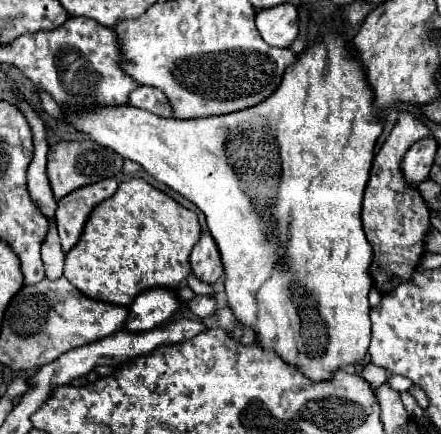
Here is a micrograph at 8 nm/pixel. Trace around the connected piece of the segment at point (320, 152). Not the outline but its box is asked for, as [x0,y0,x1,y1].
[65,35,383,381]

